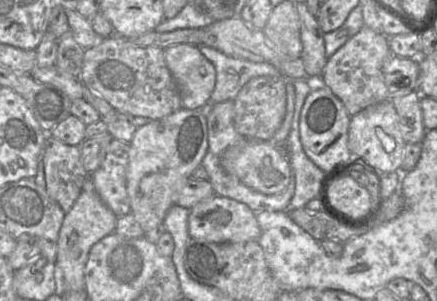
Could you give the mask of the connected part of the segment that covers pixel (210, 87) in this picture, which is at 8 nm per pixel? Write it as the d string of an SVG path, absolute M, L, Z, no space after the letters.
M176 44L164 50L167 68L181 99L181 107L194 110L206 107L215 87L213 64L191 44Z

